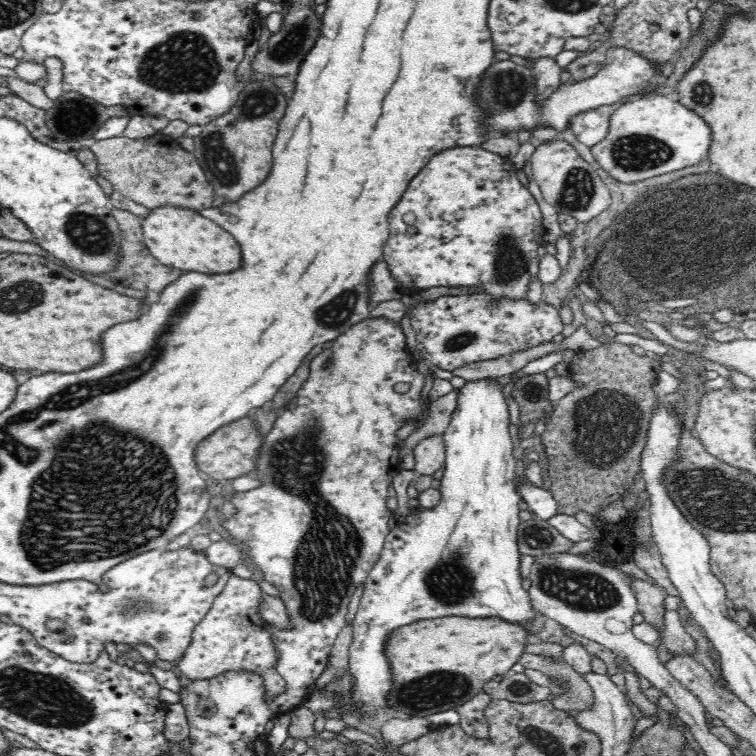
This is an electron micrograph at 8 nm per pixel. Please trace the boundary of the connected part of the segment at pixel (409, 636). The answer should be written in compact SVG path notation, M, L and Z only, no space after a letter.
M446 616L442 620L420 620L386 638L386 657L392 664L394 686L388 706L411 717L428 717L455 709L483 692L482 687L497 674L503 676L518 663L530 632L520 623L498 617Z

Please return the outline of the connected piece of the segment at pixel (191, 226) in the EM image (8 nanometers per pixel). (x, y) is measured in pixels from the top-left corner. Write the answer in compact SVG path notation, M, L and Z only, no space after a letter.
M162 205L151 209L141 222L145 245L155 259L167 267L183 272L198 271L204 274L222 274L240 268L242 256L238 242L230 232L191 208Z

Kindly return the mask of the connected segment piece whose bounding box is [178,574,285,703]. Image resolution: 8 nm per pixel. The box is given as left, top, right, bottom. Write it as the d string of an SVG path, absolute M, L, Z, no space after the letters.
M231 575L224 590L214 598L210 612L200 620L192 634L192 642L184 652L185 656L178 661L178 668L188 680L210 680L214 676L220 676L224 672L236 671L253 672L263 678L265 684L263 696L266 703L271 701L278 693L285 689L285 680L278 674L276 666L279 662L278 649L272 641L272 633L268 629L268 623L260 617L260 602L264 598L262 588L252 579L244 579L236 575Z

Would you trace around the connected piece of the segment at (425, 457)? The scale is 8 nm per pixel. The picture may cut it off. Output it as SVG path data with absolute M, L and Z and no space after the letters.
M430 435L414 448L414 470L420 475L431 476L445 465L443 435Z

